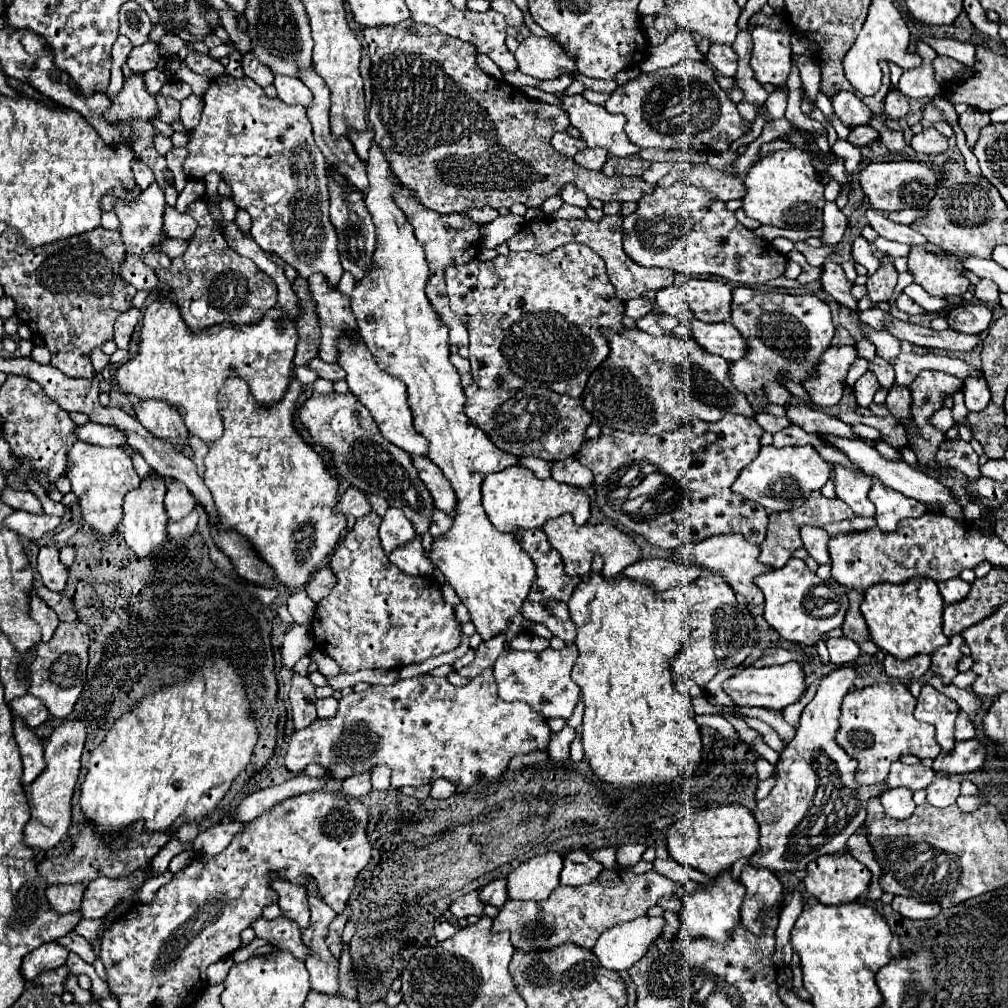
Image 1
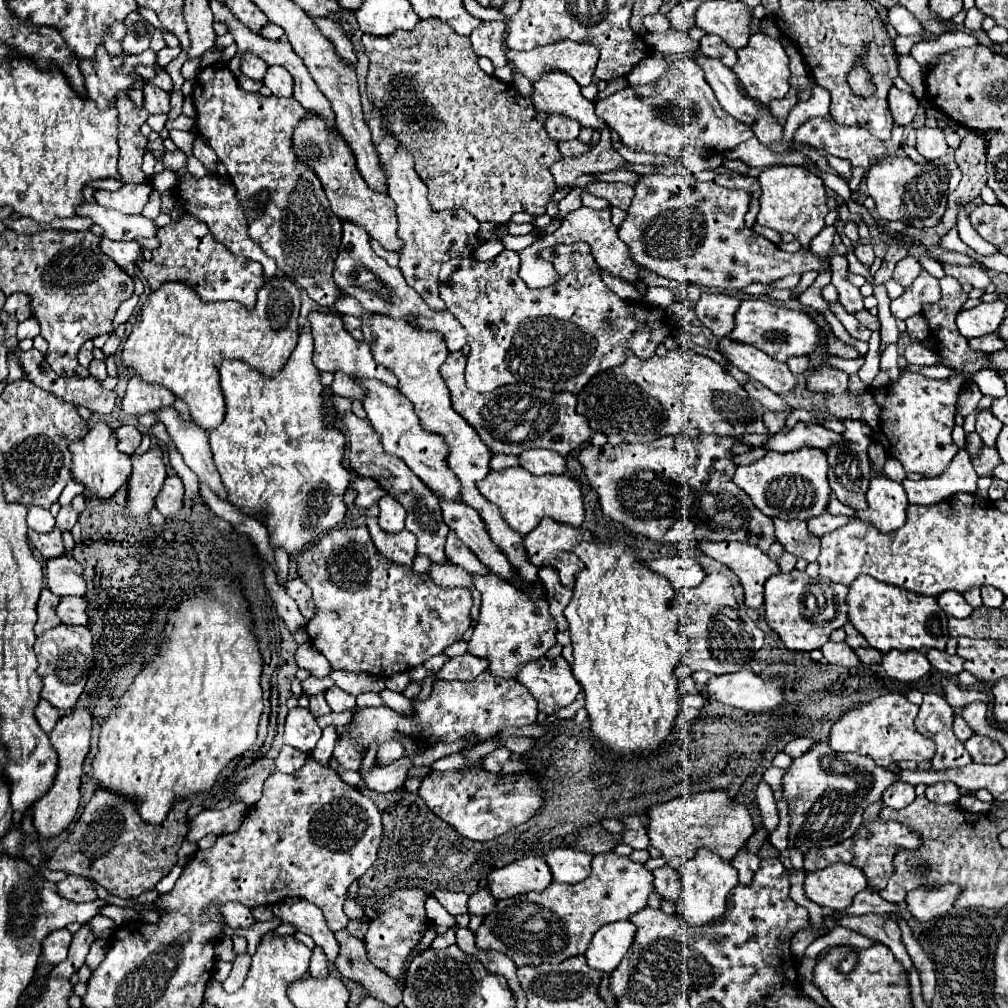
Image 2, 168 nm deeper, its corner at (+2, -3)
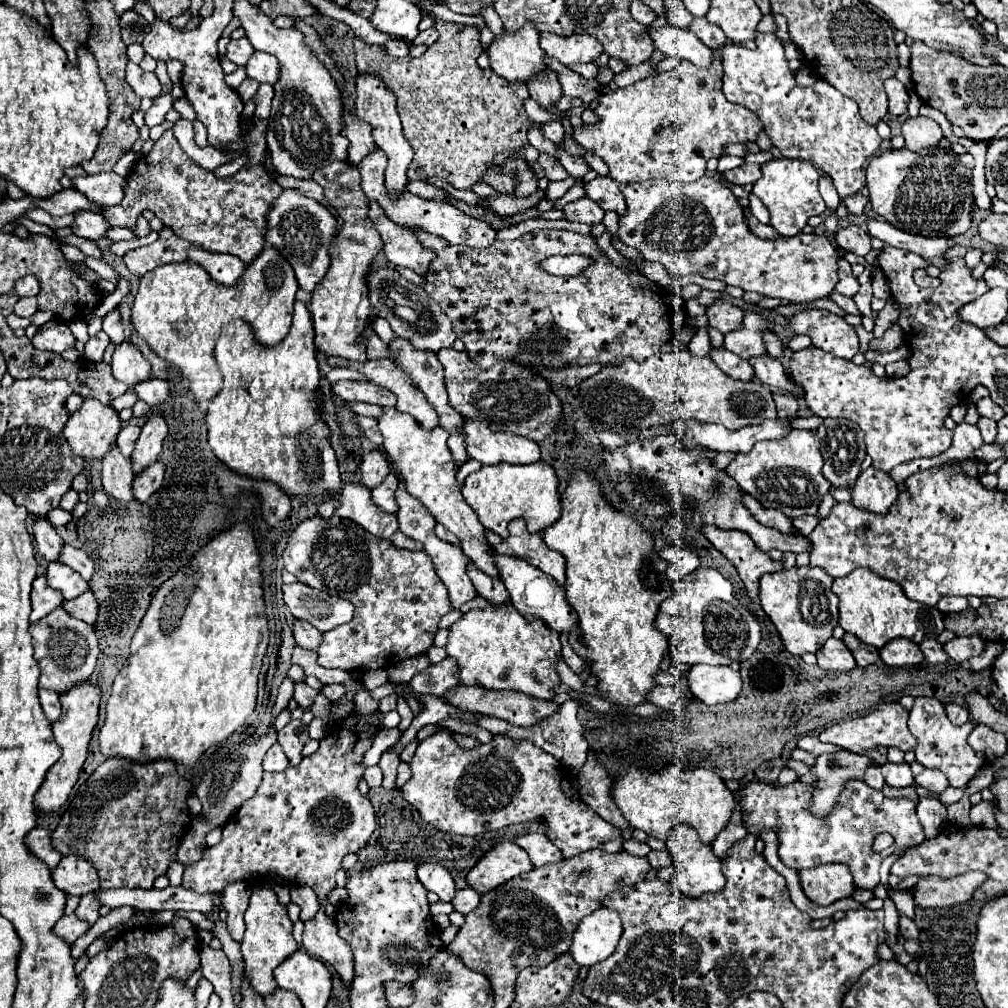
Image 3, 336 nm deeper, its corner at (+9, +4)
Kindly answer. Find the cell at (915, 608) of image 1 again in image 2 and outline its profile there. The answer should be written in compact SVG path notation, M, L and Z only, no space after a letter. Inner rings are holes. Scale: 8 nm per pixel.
M861 576L853 582L853 586L849 586L847 606L851 624L865 636L871 648L877 648L883 654L893 648L899 652L917 650L921 654L927 654L929 662L939 672L959 674L963 670L965 662L961 656L949 656L947 652L941 652L945 650L945 644L949 640L947 614L941 610L941 606L937 606L937 600L933 596L921 596L917 592L879 582L871 576Z

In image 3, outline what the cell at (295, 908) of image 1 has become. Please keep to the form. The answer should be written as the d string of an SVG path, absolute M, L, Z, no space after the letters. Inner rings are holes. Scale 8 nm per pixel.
M320 909L316 917L304 925L304 949L316 959L332 965L342 983L350 985L354 979L354 955L350 945L338 937L334 919Z

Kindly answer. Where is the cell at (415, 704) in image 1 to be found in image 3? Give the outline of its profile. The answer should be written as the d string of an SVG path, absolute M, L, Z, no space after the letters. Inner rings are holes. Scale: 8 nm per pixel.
M274 743L266 751L264 761L262 761L262 767L264 767L264 771L284 771L288 767L286 755L282 755L282 747L278 747L278 743Z

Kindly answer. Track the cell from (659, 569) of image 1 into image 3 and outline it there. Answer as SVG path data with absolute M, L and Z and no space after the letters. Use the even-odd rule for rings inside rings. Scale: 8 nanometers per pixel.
M666 547L660 551L660 557L666 561L668 565L668 577L672 581L680 581L682 577L686 577L688 573L692 573L694 569L700 567L700 559L696 553L682 549L682 547Z

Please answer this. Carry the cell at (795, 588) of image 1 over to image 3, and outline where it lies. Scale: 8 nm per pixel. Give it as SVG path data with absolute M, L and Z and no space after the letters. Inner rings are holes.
M800 567L784 569L780 573L766 573L760 579L760 603L764 613L776 625L786 651L792 655L816 653L830 637L834 627L838 625L838 597L832 591L824 593L816 583L806 583L810 579L802 579Z

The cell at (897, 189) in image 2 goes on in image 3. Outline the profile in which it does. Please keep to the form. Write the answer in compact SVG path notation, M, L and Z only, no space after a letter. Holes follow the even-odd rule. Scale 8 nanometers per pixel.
M950 143L924 147L914 153L906 147L880 153L866 171L870 205L890 225L922 237L956 237L972 227L972 177L952 151Z

